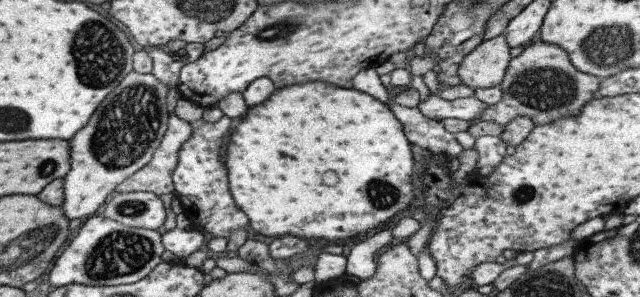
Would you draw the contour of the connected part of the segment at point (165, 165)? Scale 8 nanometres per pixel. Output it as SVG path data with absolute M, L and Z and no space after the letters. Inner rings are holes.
M174 113L170 115L167 131L153 159L122 181L116 193L146 191L161 196L174 192L173 174L178 165L179 152L192 133L190 123L183 121Z

